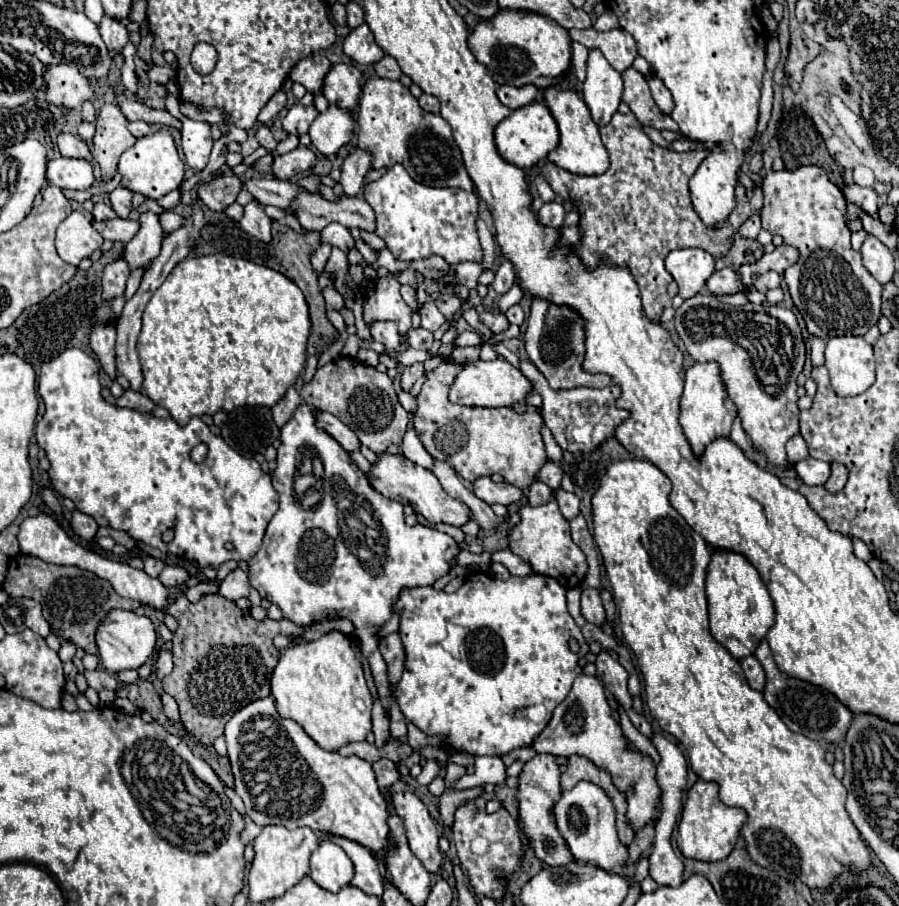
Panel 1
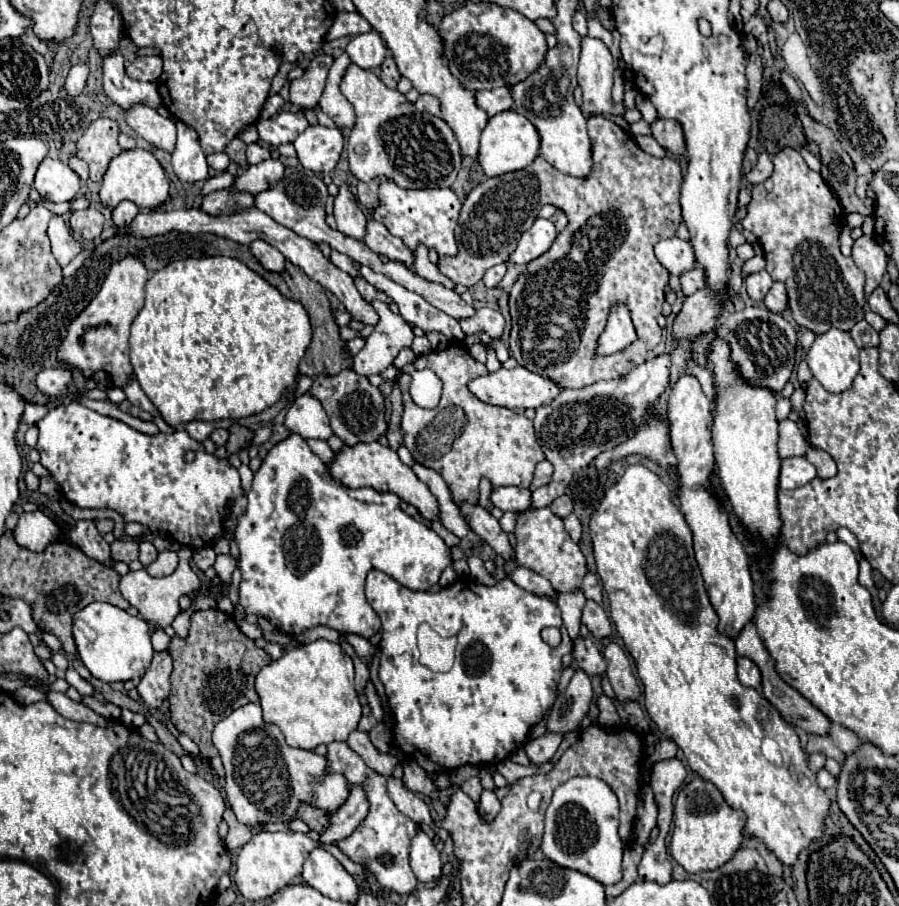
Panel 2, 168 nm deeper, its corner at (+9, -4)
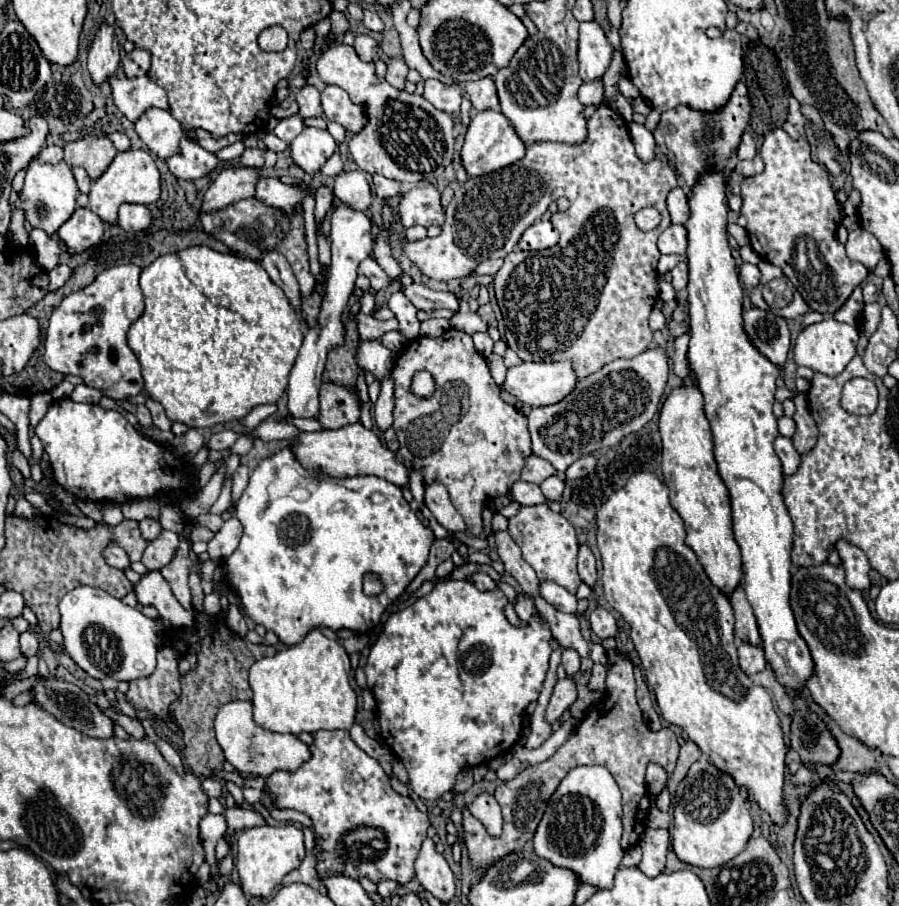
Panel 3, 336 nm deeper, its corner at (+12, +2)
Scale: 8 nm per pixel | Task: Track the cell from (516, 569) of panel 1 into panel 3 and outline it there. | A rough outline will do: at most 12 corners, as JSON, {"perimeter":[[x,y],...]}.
{"perimeter":[[540,581],[540,595],[562,613],[576,613],[576,597],[554,581]]}

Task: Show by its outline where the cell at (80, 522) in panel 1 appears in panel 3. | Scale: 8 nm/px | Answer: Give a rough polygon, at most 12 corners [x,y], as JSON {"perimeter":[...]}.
{"perimeter":[[116,543],[102,551],[106,563],[116,569],[130,565],[126,551]]}

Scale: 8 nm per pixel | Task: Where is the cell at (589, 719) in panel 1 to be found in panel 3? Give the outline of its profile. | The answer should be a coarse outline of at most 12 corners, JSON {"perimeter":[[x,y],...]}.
{"perimeter":[[562,651],[562,665],[568,677],[580,675],[576,651]]}

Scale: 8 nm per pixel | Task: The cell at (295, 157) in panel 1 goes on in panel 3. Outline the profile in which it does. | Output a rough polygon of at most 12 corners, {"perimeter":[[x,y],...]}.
{"perimeter":[[224,169],[204,193],[202,211],[254,197],[258,169]]}

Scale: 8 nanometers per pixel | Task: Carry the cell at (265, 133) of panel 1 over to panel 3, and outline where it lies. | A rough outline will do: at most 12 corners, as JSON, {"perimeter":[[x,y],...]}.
{"perimeter":[[246,149],[240,163],[246,167],[264,167],[262,149]]}

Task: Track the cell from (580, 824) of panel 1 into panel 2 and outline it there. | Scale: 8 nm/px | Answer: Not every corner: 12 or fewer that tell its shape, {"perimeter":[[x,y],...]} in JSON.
{"perimeter":[[599,777],[555,789],[541,851],[621,881],[619,801]]}

